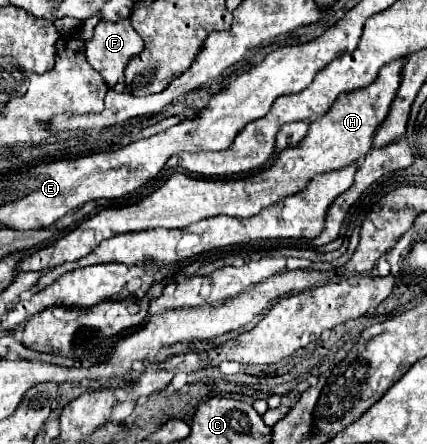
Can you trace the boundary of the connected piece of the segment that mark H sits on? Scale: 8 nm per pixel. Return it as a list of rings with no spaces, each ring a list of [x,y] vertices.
[[[404,57],[400,61],[392,61],[392,65],[384,65],[380,69],[380,77],[368,89],[358,89],[356,93],[344,93],[336,105],[332,105],[332,113],[318,117],[310,123],[308,135],[300,145],[284,149],[272,167],[276,167],[276,179],[266,181],[248,181],[244,177],[232,179],[194,179],[184,173],[174,173],[158,191],[138,201],[136,205],[118,207],[118,209],[102,209],[94,217],[84,219],[74,231],[60,237],[50,247],[36,251],[34,255],[24,257],[18,265],[20,271],[46,271],[66,261],[76,261],[86,257],[92,249],[96,249],[104,239],[110,239],[120,233],[130,231],[146,231],[156,227],[178,229],[188,227],[200,219],[214,215],[230,215],[230,217],[252,217],[260,213],[264,207],[282,201],[284,197],[298,193],[304,185],[318,173],[328,173],[342,169],[344,165],[358,163],[372,149],[372,139],[376,129],[388,115],[388,109],[396,97],[396,89],[400,87],[400,69],[404,67]]]

